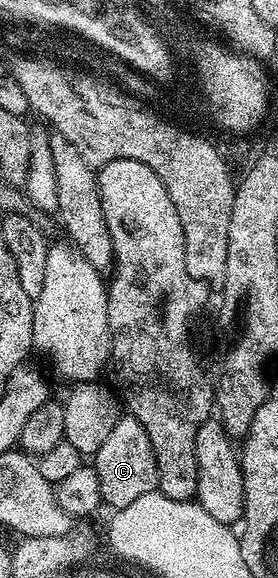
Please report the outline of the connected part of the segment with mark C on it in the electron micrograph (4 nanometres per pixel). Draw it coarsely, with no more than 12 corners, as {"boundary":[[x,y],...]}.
{"boundary":[[119,417],[95,454],[101,500],[116,511],[157,489],[139,419]]}

